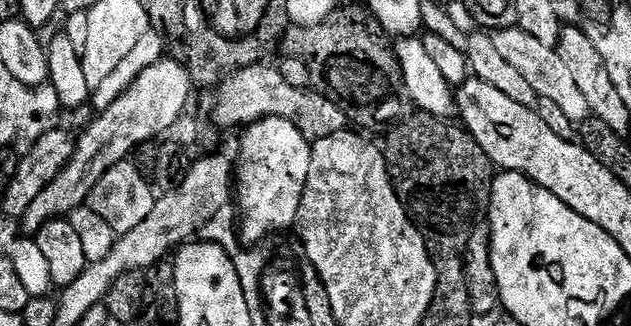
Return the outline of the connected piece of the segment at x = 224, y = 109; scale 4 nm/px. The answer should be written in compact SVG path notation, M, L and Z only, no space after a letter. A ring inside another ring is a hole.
M255 61L250 67L242 67L218 84L214 95L214 108L210 115L218 127L245 129L258 119L284 117L304 133L308 140L332 137L334 133L347 130L348 120L340 105L329 94L315 89L296 89L284 81L277 66L265 67L262 61ZM322 94L322 95L321 95Z

